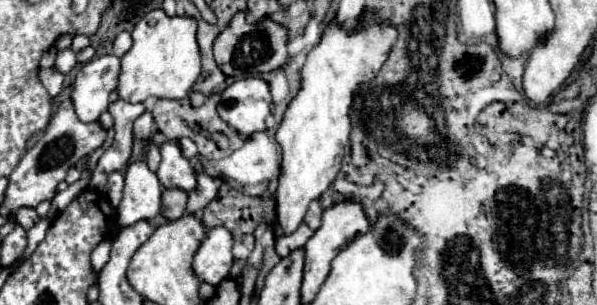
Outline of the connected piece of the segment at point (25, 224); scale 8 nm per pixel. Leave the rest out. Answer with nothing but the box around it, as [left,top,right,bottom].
[16,208,40,228]

